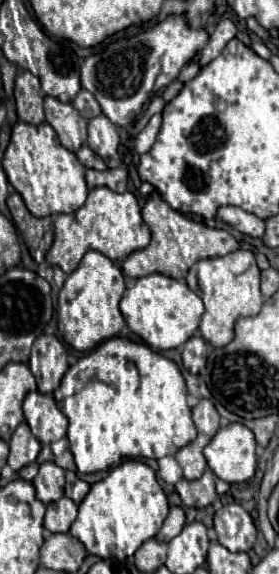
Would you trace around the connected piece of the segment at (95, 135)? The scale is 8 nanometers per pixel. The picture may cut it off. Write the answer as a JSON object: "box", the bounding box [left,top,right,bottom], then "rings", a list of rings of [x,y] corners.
{"box":[88,115,118,159],"rings":[[[96,115],[88,121],[88,147],[96,155],[100,155],[102,159],[110,159],[116,155],[118,145],[118,127],[106,115]]]}

